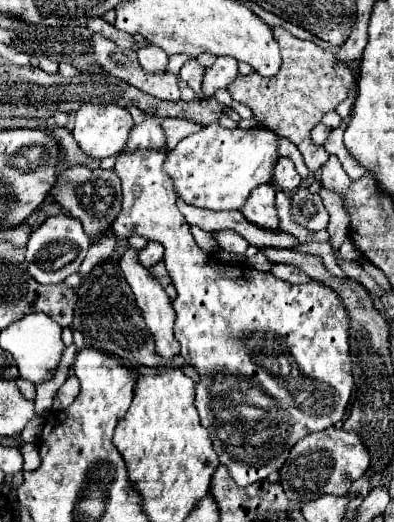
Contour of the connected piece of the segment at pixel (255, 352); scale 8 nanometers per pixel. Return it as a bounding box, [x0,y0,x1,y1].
[112,150,354,486]

